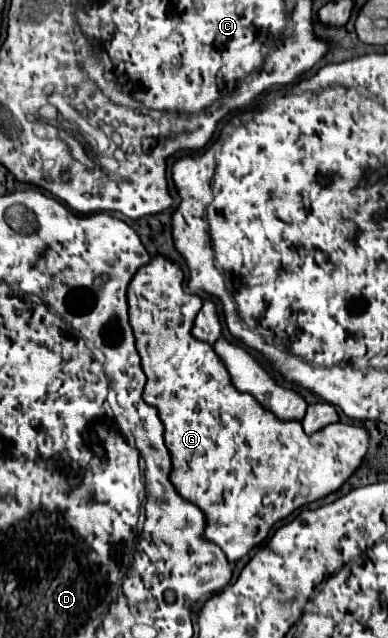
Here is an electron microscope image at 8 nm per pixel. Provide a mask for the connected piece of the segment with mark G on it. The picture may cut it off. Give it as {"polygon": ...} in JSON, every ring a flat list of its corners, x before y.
{"polygon":[[161,254,153,256,129,282,127,302,137,352,147,376,143,400,157,408,165,426,165,444,173,462,169,480,185,500,205,512,207,526,203,536,217,544,231,564,261,544,273,524,287,518,297,508,337,492,361,466,361,460,369,450,369,432,365,426,335,422,307,436,301,420,281,420,271,410,265,410,251,394,239,392,233,386,231,376,213,346,191,334,203,300,183,284,183,270,179,264]]}

